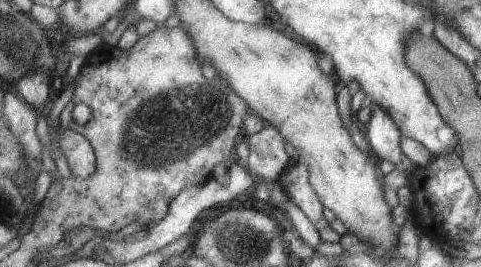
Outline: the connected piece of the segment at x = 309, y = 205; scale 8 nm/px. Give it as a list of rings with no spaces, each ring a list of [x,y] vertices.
[[[297,160],[289,165],[282,179],[279,180],[286,193],[290,193],[292,200],[298,203],[304,212],[314,221],[323,240],[328,242],[342,242],[342,235],[332,227],[332,223],[324,215],[324,203],[320,200],[318,191],[312,186],[310,167],[305,162]]]

